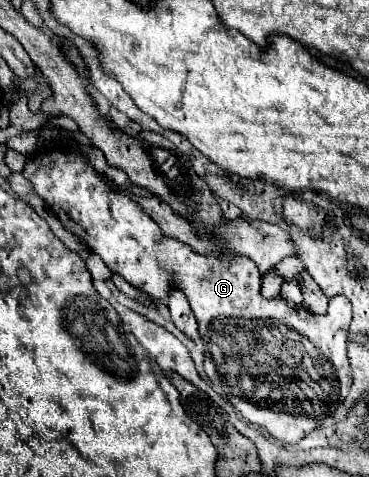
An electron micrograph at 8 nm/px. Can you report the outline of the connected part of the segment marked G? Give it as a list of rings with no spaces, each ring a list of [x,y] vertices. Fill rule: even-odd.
[[[52,149],[28,155],[24,169],[20,171],[32,185],[32,193],[44,199],[44,203],[52,209],[52,213],[60,219],[64,229],[80,237],[102,261],[108,265],[112,273],[122,275],[130,285],[140,287],[148,295],[164,301],[168,295],[168,285],[176,285],[182,289],[190,301],[192,313],[198,321],[200,339],[204,345],[204,371],[210,377],[212,385],[228,395],[230,403],[248,423],[256,423],[268,429],[276,439],[284,443],[298,443],[312,429],[320,427],[324,417],[330,413],[334,405],[338,405],[350,391],[352,373],[348,365],[348,325],[352,319],[350,301],[338,295],[330,299],[326,315],[314,315],[302,307],[288,305],[282,297],[264,299],[260,295],[262,275],[254,261],[248,257],[220,259],[220,257],[204,257],[194,253],[188,245],[182,245],[176,239],[162,235],[160,227],[148,217],[148,213],[128,195],[114,191],[112,179],[99,173],[78,153]]]

